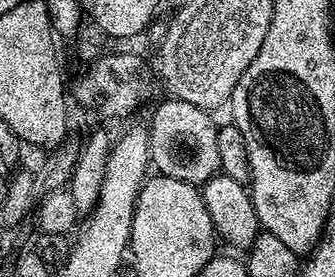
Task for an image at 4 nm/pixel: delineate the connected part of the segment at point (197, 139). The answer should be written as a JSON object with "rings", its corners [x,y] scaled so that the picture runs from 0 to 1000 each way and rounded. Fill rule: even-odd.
{"rings":[[[519,350],[499,361],[451,415],[445,484],[451,491],[451,603],[478,632],[501,632],[528,653],[603,668],[621,661],[639,632],[657,628],[648,567],[648,444],[627,430],[621,404],[588,379],[564,379],[564,365],[540,365]]]}

